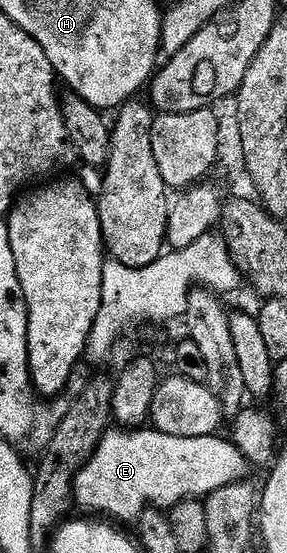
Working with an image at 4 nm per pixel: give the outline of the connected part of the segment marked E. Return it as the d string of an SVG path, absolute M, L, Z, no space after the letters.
M111 429L107 431L106 436L100 441L100 445L96 449L96 453L92 453L92 457L84 465L84 469L80 471L74 482L74 501L79 508L87 507L90 511L103 511L106 515L111 515L114 519L130 519L137 520L143 511L151 507L154 509L172 509L178 503L184 502L191 497L207 497L222 486L230 486L232 483L245 480L247 478L246 469L248 462L241 450L229 438L221 439L221 434L205 435L204 437L172 437L168 433L157 429Z

